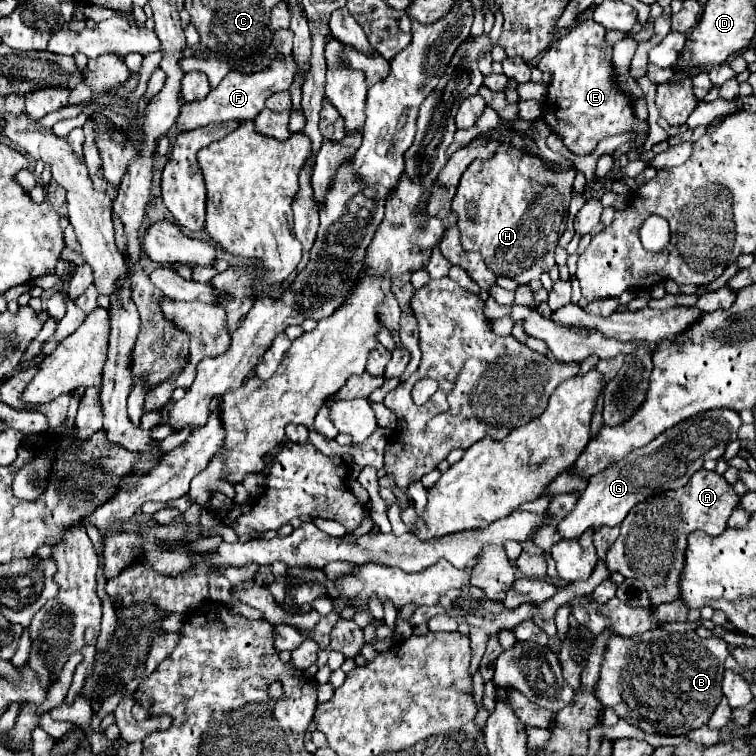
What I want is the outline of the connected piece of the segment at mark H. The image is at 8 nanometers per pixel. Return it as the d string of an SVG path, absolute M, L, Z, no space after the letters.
M502 144L488 160L474 160L458 184L458 192L452 200L452 210L458 218L462 246L466 250L480 252L486 266L496 276L508 276L518 284L528 284L540 278L540 274L554 268L554 250L560 236L566 232L570 190L576 178L576 170L548 170L546 162L530 152L522 152L514 144Z

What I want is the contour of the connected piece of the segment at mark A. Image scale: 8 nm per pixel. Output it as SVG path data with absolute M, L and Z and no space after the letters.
M698 470L684 488L654 494L650 500L644 500L630 510L630 516L626 516L620 526L622 530L618 540L606 554L608 570L620 572L624 578L644 582L652 606L674 602L680 594L678 578L684 564L688 534L694 530L704 530L710 536L720 536L728 528L728 518L736 510L738 502L738 494L722 474Z

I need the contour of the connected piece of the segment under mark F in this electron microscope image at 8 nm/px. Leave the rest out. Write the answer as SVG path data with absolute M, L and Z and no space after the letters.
M282 56L280 60L272 60L272 64L260 72L254 74L240 74L240 72L230 72L218 88L214 88L204 100L200 102L190 102L182 106L180 116L178 116L178 128L180 130L194 130L200 126L206 126L210 122L228 122L228 120L254 120L258 112L264 108L264 102L270 94L288 90L294 74L298 72L298 66L294 64L292 56Z

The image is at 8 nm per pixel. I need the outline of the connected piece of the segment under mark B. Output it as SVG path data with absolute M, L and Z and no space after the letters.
M656 628L634 638L612 636L606 646L596 696L622 720L644 732L688 734L704 726L722 700L726 656L728 644L722 638L700 638L694 630L668 634Z

